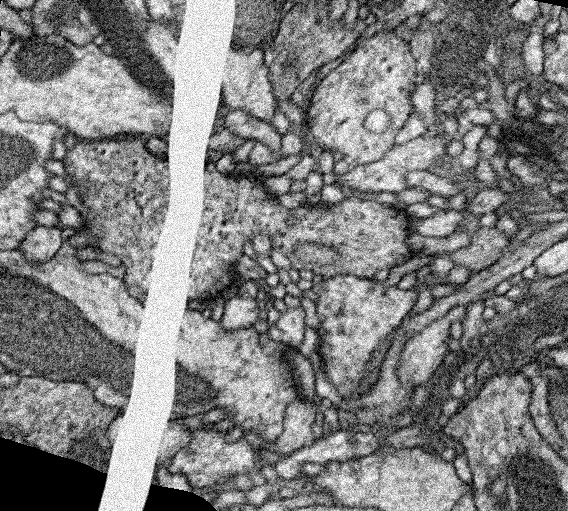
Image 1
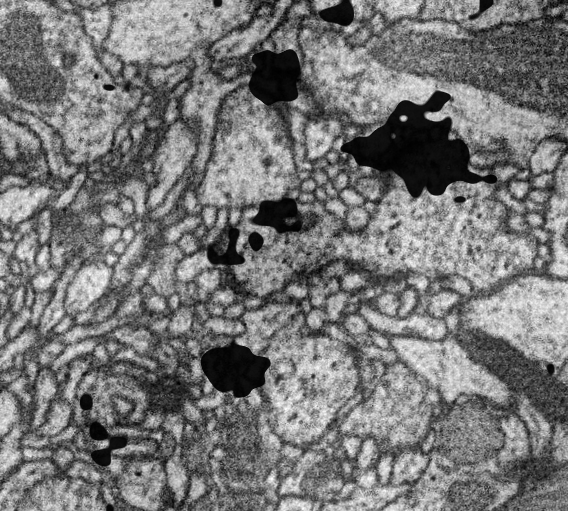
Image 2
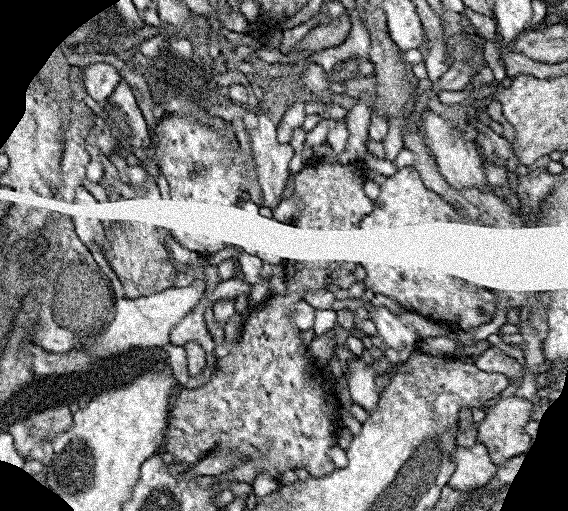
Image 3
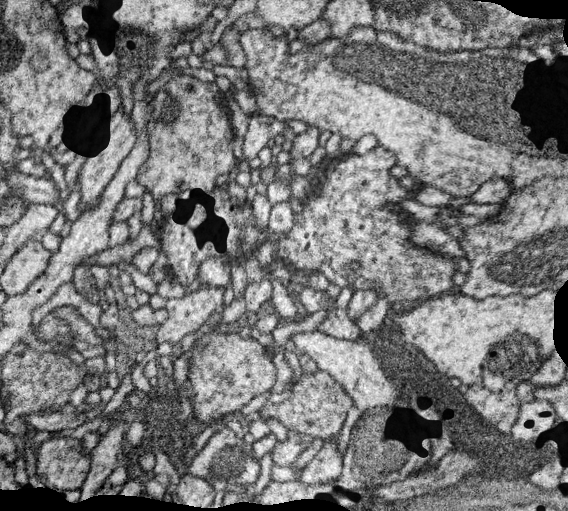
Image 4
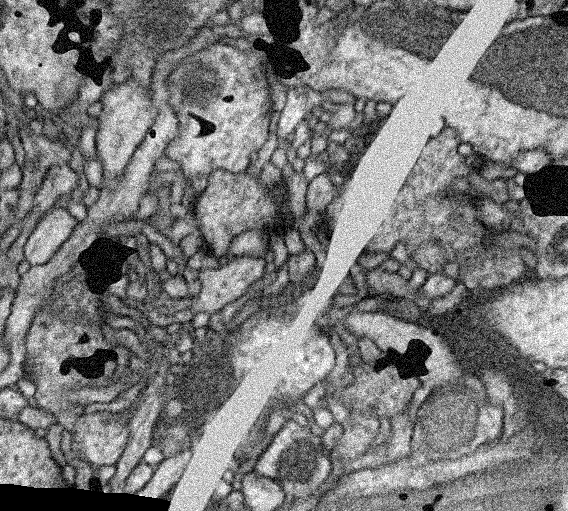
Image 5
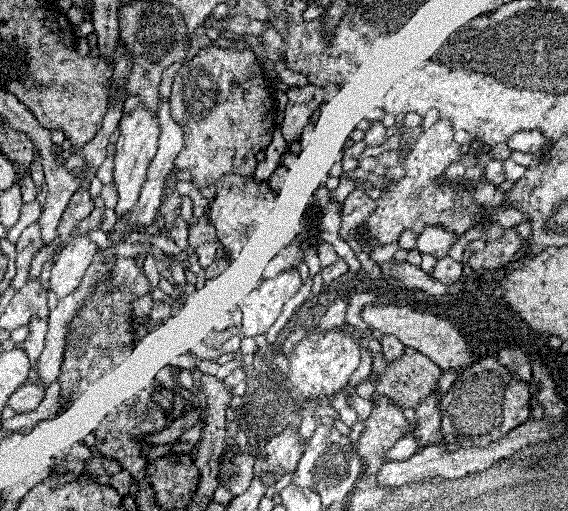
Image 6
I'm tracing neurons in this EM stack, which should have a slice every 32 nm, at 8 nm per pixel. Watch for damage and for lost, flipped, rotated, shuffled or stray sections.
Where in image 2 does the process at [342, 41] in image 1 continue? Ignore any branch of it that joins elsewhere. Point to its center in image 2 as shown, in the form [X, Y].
[398, 413]

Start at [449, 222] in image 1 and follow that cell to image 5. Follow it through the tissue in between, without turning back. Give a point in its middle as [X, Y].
[181, 228]

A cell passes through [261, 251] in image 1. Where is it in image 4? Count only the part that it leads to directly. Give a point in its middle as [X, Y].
[281, 218]

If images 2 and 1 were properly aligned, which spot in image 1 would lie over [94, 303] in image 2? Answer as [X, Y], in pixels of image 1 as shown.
[565, 239]

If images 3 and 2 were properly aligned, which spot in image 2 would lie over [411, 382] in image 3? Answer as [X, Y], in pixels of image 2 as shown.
[350, 105]

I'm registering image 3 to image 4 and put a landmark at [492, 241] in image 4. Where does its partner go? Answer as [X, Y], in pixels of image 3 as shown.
[198, 500]

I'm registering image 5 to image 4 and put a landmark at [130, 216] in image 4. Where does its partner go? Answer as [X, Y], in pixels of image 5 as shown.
[160, 190]

